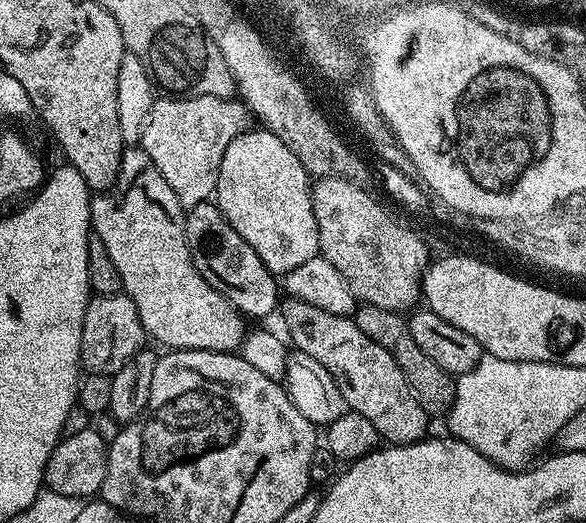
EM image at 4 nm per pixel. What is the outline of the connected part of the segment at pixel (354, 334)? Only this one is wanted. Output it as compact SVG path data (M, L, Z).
M285 297L282 314L283 310L287 341L299 353L314 356L314 360L334 376L334 384L338 384L338 392L342 392L345 407L366 416L385 443L405 446L421 441L429 433L430 415L418 400L414 400L406 376L402 376L402 368L394 364L394 356L390 356L382 344L374 344L374 340L358 328L355 320L330 316L330 312L322 312L322 308L314 308L297 298Z

